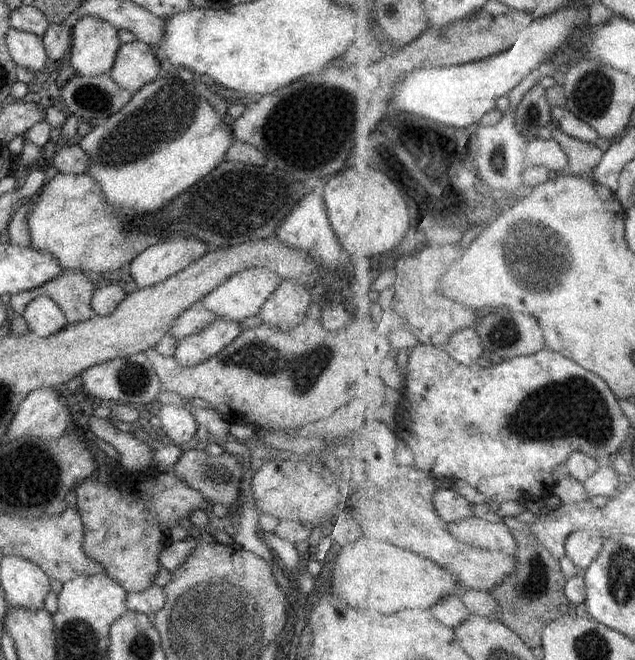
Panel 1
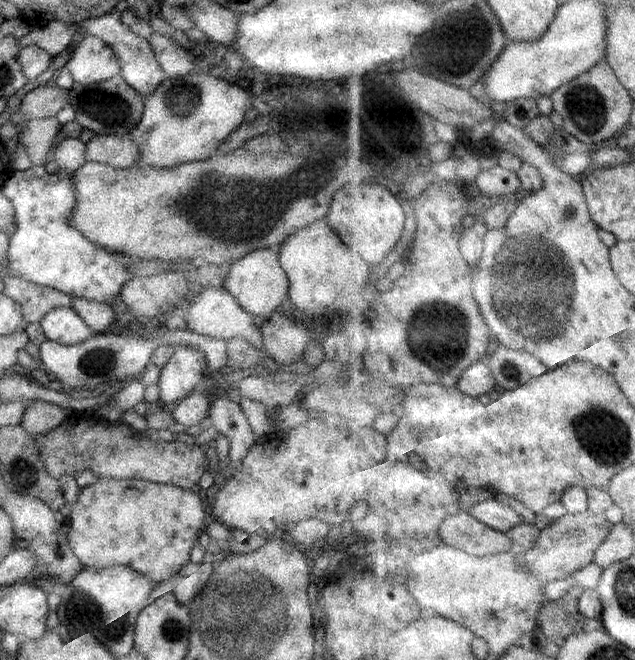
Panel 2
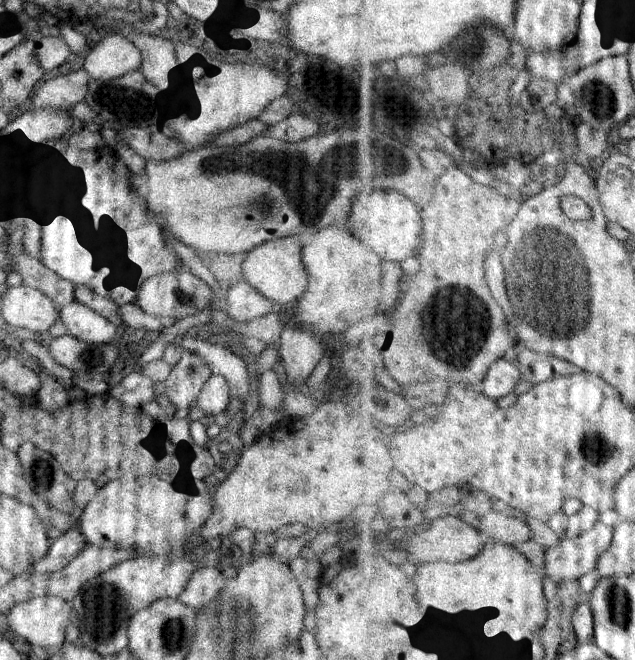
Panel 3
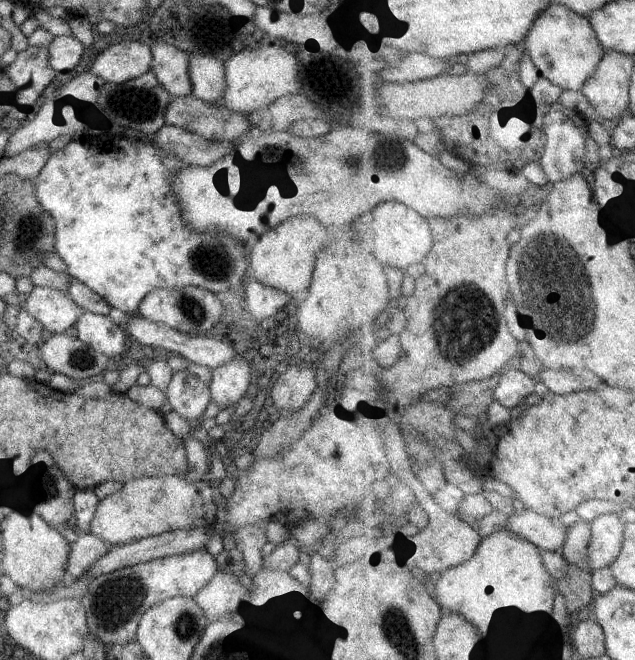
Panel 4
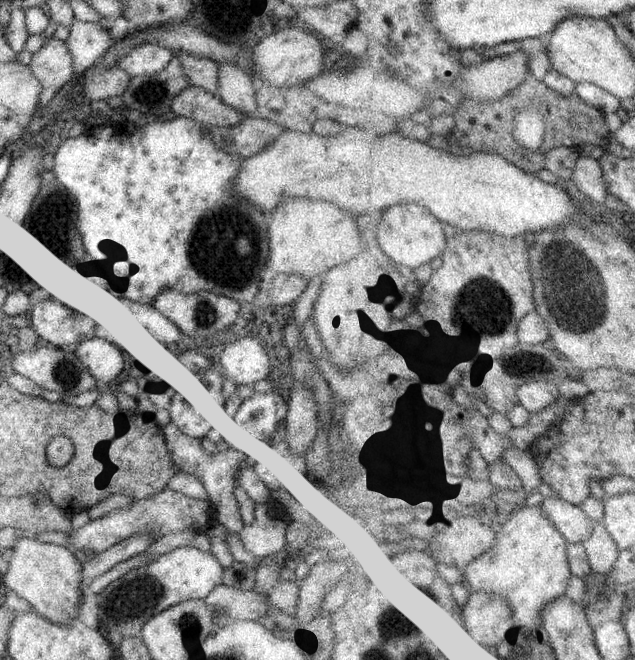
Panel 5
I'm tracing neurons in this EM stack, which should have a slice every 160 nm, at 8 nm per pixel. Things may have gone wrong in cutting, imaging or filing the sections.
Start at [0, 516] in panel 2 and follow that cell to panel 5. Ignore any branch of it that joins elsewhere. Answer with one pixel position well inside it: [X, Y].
[47, 576]

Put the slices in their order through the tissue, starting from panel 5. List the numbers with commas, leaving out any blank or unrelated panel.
5, 4, 3, 2, 1

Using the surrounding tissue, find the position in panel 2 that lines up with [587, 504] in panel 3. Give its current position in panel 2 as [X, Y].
[599, 496]

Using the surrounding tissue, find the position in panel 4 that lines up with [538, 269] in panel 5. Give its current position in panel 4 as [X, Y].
[530, 278]

